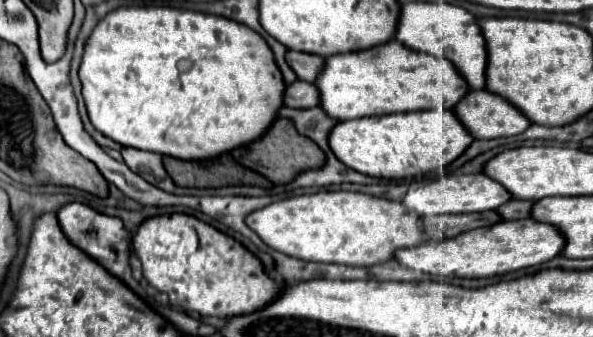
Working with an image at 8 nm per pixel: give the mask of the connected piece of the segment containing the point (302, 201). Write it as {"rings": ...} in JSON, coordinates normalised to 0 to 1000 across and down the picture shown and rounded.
{"rings":[[[536,567],[526,579],[486,585],[455,602],[415,638],[415,668],[459,739],[540,780],[580,780],[597,792],[624,792],[658,774],[675,733],[698,733],[718,715],[705,674],[705,638],[671,596],[641,591],[594,567]]]}

